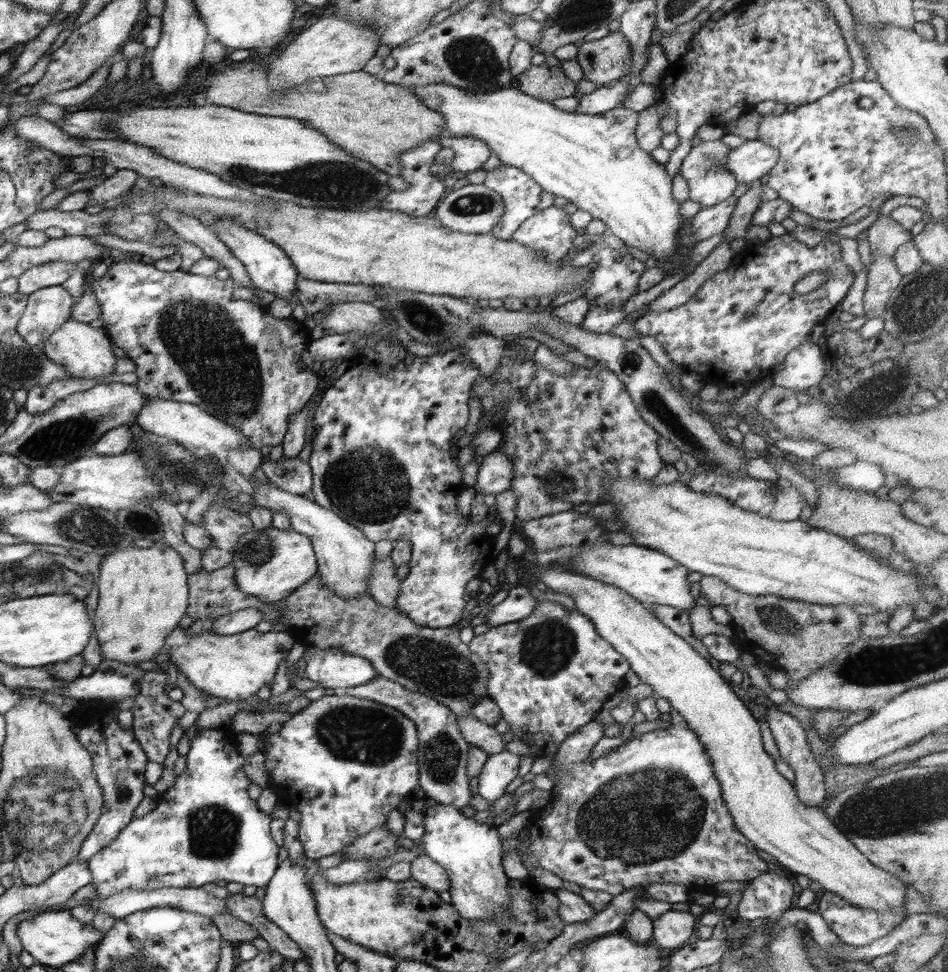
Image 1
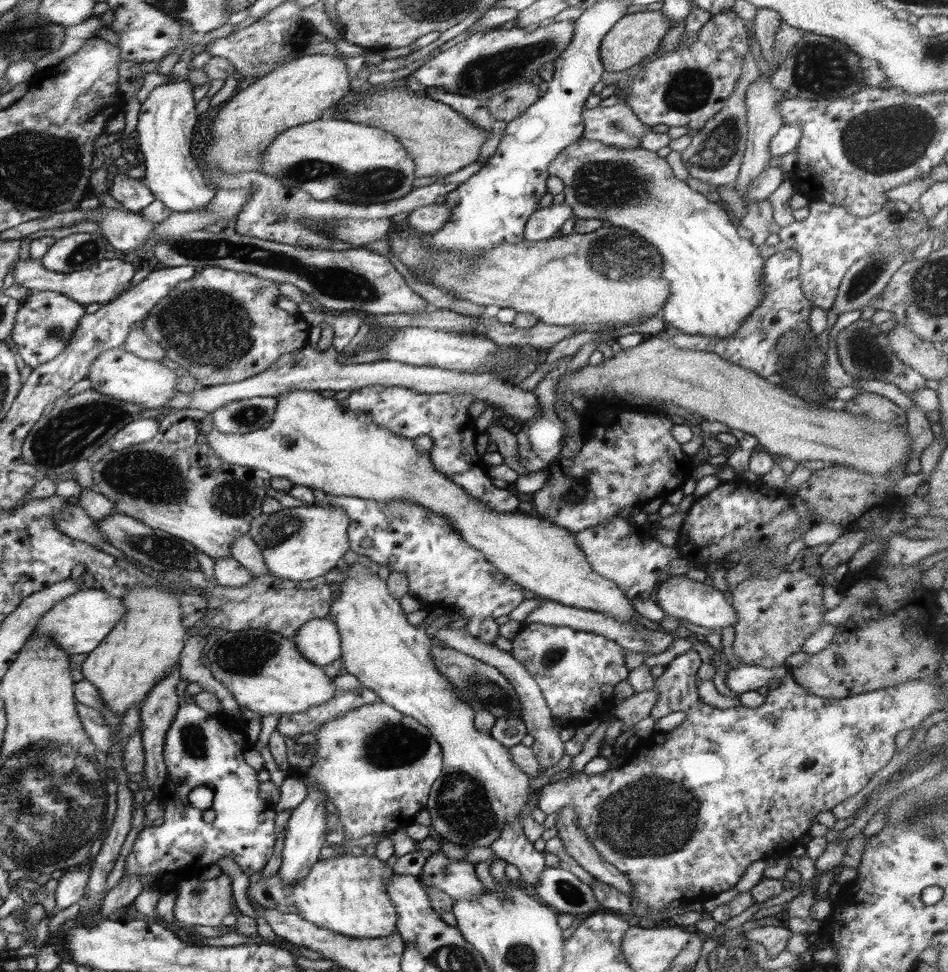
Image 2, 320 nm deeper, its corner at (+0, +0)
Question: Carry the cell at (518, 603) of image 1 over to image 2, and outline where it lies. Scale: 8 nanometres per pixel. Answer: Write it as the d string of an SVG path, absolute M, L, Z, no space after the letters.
M542 600L542 605L534 609L534 611L526 617L523 626L534 623L550 626L565 626L573 628L574 630L599 634L617 642L622 648L626 648L626 650L632 650L632 652L638 652L638 654L646 654L646 657L668 650L668 646L675 640L675 636L671 636L670 634L664 634L661 631L651 629L643 629L642 627L633 627L603 612L566 606L565 604L550 600Z

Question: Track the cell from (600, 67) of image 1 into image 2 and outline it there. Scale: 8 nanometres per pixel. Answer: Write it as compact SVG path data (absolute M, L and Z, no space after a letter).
M661 10L625 14L602 40L600 56L603 67L610 72L620 72L642 62L660 49L660 43L670 28L671 20Z

